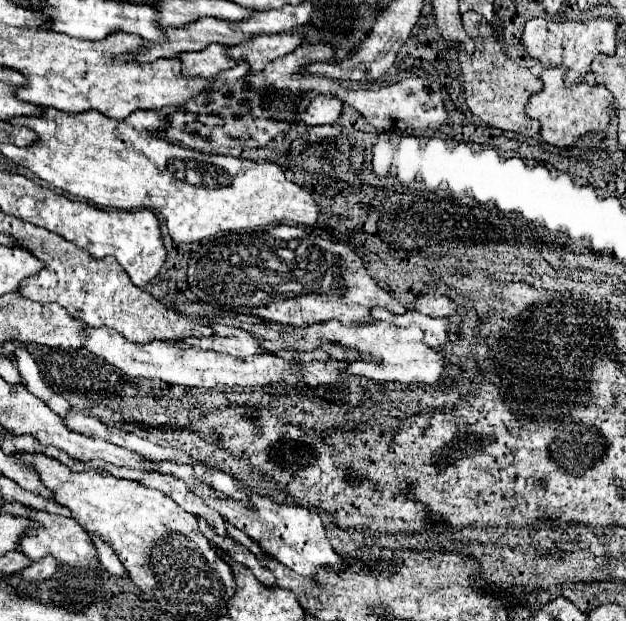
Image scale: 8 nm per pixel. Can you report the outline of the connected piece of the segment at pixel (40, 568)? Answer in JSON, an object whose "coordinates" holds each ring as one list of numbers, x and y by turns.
{"coordinates":[[45,556,43,560,35,560,31,562,31,566,27,570,21,572,21,576,29,582,37,582,37,580,45,580,45,578,51,578,53,572,57,570,57,564,55,564,55,558,53,556]]}

